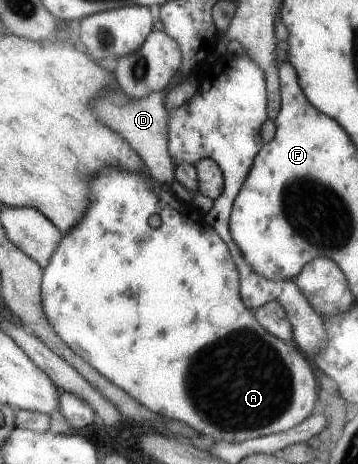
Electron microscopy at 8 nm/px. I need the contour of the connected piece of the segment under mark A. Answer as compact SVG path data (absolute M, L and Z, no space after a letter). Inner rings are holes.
M106 166L106 170L102 168L94 176L94 180L90 180L90 206L84 212L82 220L72 230L63 233L62 244L52 256L50 266L45 268L43 287L46 314L50 316L56 332L75 353L111 380L112 384L124 392L130 392L130 396L144 408L148 408L154 414L165 416L168 420L178 420L196 435L212 436L215 441L240 443L290 430L305 422L306 418L314 413L314 406L318 400L316 378L304 354L294 346L293 341L282 342L278 337L274 338L273 333L257 319L253 309L244 303L241 297L241 273L234 264L233 253L217 229L205 219L205 214L191 204L178 200L173 192L150 174L146 176L142 172ZM152 214L160 216L160 228L152 228L148 224L148 218Z

